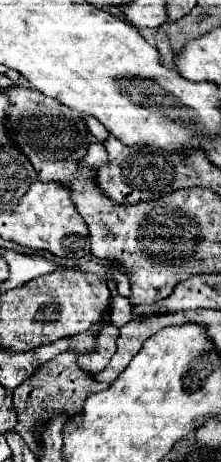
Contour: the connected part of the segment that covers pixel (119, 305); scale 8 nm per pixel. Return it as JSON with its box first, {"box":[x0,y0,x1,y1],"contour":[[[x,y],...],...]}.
{"box":[111,294,131,328],"contour":[[[115,294],[111,300],[111,322],[119,328],[131,320],[131,304],[125,296]]]}

